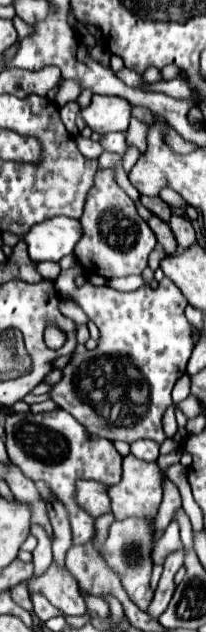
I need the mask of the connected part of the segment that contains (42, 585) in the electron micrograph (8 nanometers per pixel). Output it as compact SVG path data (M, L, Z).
M55 561L51 567L39 575L31 577L27 583L29 593L41 593L53 603L57 609L63 611L63 615L83 615L85 613L85 601L79 589L79 583L75 583L75 577L59 567Z

